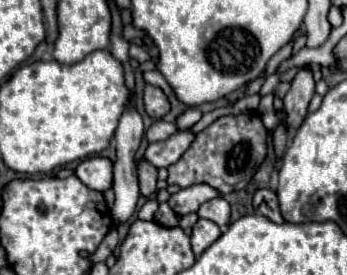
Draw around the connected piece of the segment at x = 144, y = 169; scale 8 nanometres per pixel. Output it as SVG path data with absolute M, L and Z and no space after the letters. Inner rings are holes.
M144 158L138 160L136 168L138 168L138 186L140 186L140 194L142 194L144 198L152 198L152 196L158 192L158 188L156 188L158 168L152 166L152 164L150 164L148 160L144 160Z

